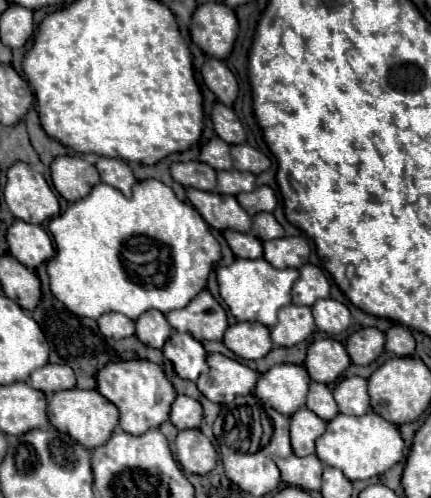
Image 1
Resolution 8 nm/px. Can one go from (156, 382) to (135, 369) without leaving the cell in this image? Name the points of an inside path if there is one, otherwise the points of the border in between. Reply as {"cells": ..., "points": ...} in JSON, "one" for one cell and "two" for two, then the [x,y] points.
{"cells":"one","points":[[141,386]]}

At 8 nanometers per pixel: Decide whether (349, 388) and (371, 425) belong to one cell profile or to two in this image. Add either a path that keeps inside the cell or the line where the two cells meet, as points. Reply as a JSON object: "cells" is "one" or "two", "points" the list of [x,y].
{"cells":"two","points":[[339,413],[346,414],[346,416],[360,417],[363,416],[365,413],[371,411]]}

